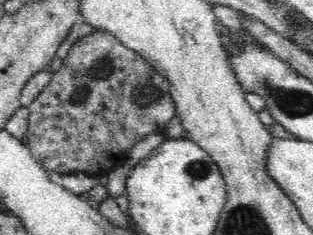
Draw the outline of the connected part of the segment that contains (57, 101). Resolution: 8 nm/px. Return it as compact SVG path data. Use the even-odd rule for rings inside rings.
M96 29L92 34L87 34L79 38L73 47L69 50L66 58L63 59L62 66L53 73L51 82L46 86L43 92L35 98L29 106L29 127L24 136L24 141L28 145L28 149L32 151L32 157L36 161L40 161L47 171L55 170L62 172L62 174L70 175L70 172L86 172L86 175L98 176L98 172L102 170L98 166L98 160L102 162L104 158L112 158L112 156L120 156L126 150L130 150L136 142L140 142L147 134L165 133L165 127L175 116L174 99L171 96L170 84L168 80L161 76L148 61L144 60L141 54L135 50L129 49L120 39L116 38L114 34L105 30Z

